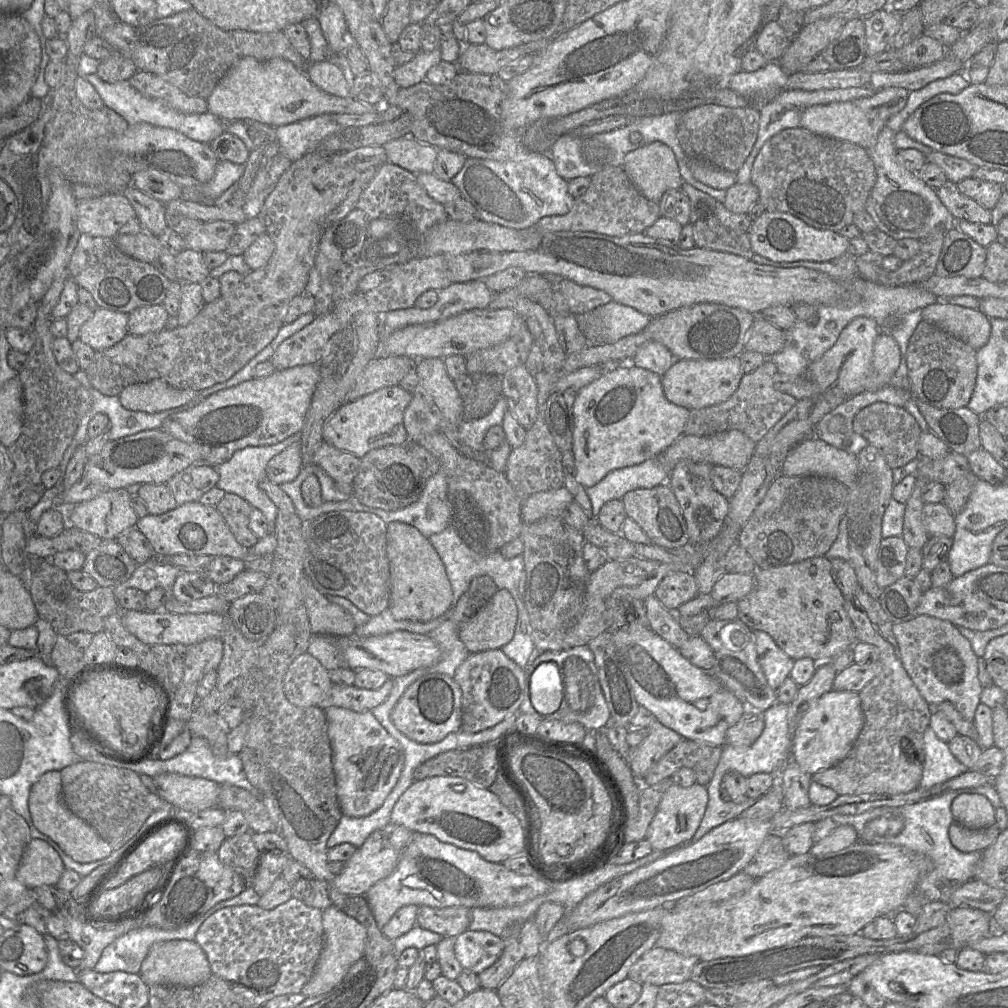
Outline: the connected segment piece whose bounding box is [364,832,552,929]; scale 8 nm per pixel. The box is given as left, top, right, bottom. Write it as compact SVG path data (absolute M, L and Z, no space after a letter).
M413 832L411 841L404 849L393 872L372 885L364 896L377 925L381 929L388 923L394 913L405 905L426 905L434 908L463 906L470 909L510 907L543 895L551 887L551 883L534 874L518 874L507 869L502 863L485 860L475 851L441 842L430 834Z

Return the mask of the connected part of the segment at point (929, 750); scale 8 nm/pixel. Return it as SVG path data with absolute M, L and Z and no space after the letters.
M928 727L923 735L925 761L919 787L930 790L947 780L965 773L968 769L951 753L948 743L939 739Z

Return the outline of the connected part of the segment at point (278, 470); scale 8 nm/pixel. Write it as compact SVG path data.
M301 441L275 455L267 464L266 473L271 482L281 485L293 481L303 467Z

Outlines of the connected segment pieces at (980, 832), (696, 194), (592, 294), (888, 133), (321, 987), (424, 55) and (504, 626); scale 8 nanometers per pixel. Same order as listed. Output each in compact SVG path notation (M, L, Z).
M953 822L948 831L952 845L961 852L983 851L992 845L1000 834L996 824L983 829L970 829Z
M684 181L680 190L690 201L689 223L696 247L753 258L755 253L748 232L734 231L721 224L716 212L715 198Z
M563 279L556 288L564 295L570 313L574 315L593 312L598 307L613 301L612 297L603 290L582 286L567 279Z
M962 72L949 77L934 80L922 88L911 91L906 107L886 125L878 136L874 147L867 150L876 170L876 183L869 195L865 209L871 215L878 229L896 240L914 238L920 240L933 230L949 228L956 225L955 219L940 201L936 189L928 186L921 178L904 167L897 159L898 149L895 146L895 136L902 130L907 118L924 102L940 93L957 94L970 84Z
M332 904L322 911L322 925L323 948L309 981L300 992L306 998L330 992L342 982L351 965L364 956L366 930L356 919Z
M439 46L432 51L420 51L410 62L395 68L394 79L403 88L411 87L426 80L428 71L439 62L441 62Z
M498 589L473 617L458 627L458 637L469 653L501 649L513 638L517 618L511 592Z

